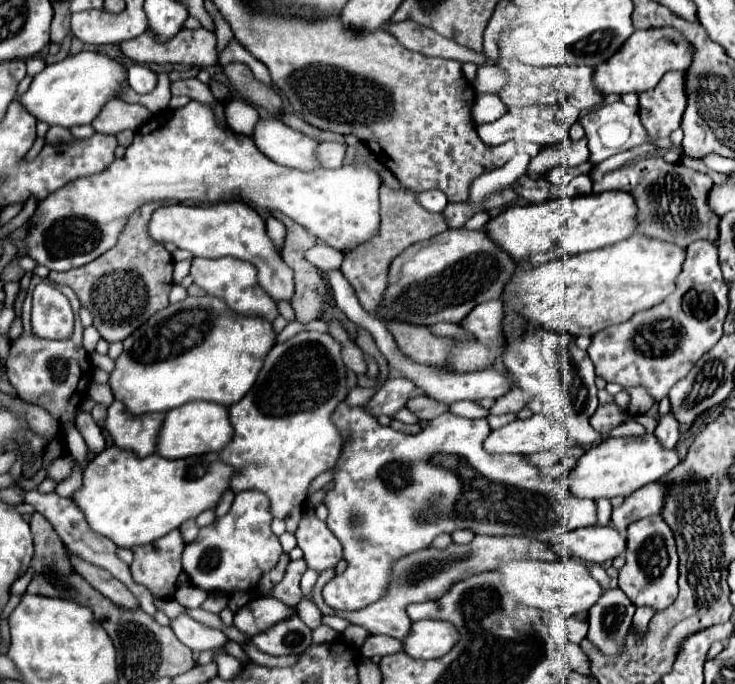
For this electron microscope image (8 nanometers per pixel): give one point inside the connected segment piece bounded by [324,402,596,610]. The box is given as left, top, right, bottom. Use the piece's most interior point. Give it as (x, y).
(405, 489)

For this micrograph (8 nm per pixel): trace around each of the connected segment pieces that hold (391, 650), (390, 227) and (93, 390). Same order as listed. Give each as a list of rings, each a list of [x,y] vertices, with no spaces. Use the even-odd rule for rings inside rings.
[[[370,636],[362,646],[360,646],[360,652],[362,656],[366,658],[372,658],[372,656],[386,656],[386,654],[396,654],[402,650],[402,642],[400,640],[394,640],[390,636]]]
[[[388,186],[380,188],[380,214],[382,214],[382,222],[380,222],[380,232],[368,240],[366,244],[356,246],[354,250],[350,250],[344,256],[342,262],[342,272],[346,276],[346,280],[354,286],[360,304],[366,312],[376,314],[376,308],[382,302],[382,294],[386,290],[386,274],[388,274],[388,264],[392,262],[392,258],[396,258],[402,250],[406,250],[408,246],[428,240],[434,234],[440,234],[442,230],[446,230],[446,222],[442,218],[442,214],[432,214],[428,210],[424,210],[416,198],[416,192],[410,190],[410,198],[404,190],[392,190]],[[410,236],[410,242],[404,242]]]
[[[93,381],[89,386],[88,395],[96,403],[100,403],[107,407],[114,401],[112,390],[108,384],[99,384]]]

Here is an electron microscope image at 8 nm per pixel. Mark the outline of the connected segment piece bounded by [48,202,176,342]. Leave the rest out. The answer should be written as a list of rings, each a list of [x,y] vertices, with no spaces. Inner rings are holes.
[[[152,202],[152,204],[146,204],[146,206],[138,208],[130,216],[124,232],[120,234],[118,244],[112,250],[108,250],[106,254],[102,254],[98,260],[94,260],[94,262],[90,262],[86,266],[68,270],[68,272],[50,272],[50,276],[48,276],[54,284],[70,286],[76,292],[76,296],[80,298],[80,304],[90,310],[90,314],[94,318],[94,328],[100,332],[100,336],[106,342],[118,342],[118,340],[128,338],[156,310],[162,310],[162,308],[168,306],[168,294],[170,294],[170,288],[174,286],[174,280],[172,280],[172,254],[162,244],[154,242],[150,238],[150,234],[148,234],[148,222],[150,222],[152,212],[158,206],[166,206],[166,204],[176,204],[176,202]]]

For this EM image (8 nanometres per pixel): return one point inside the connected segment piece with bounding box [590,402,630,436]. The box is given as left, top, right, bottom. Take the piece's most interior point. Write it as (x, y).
(608, 416)

